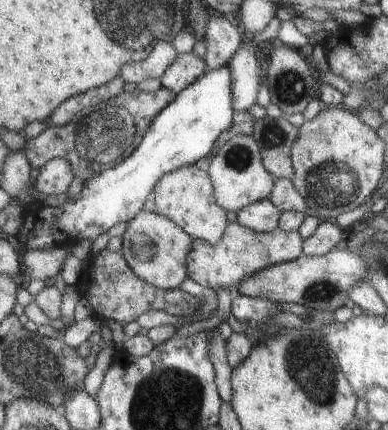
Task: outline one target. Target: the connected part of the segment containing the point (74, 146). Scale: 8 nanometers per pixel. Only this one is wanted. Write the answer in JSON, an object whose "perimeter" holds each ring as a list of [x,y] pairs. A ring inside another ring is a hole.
{"perimeter":[[[163,86],[150,92],[123,90],[107,102],[101,102],[95,109],[73,117],[67,125],[47,128],[39,136],[26,141],[25,152],[33,168],[43,167],[53,158],[67,159],[77,177],[87,182],[87,179],[95,178],[101,171],[109,171],[110,167],[123,163],[137,149],[149,126],[160,111],[176,98],[176,94]]]}

